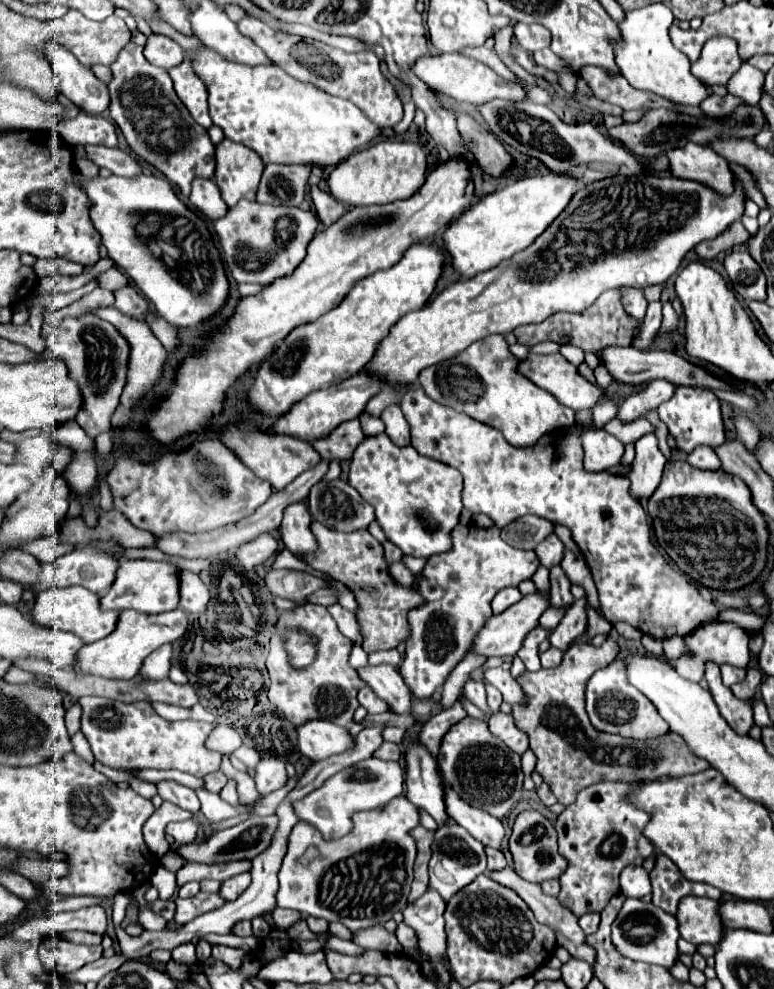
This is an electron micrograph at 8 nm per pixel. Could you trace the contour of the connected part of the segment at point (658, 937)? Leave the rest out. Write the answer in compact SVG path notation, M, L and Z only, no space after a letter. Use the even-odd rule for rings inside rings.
M626 899L612 925L612 941L616 943L616 949L624 957L652 963L652 965L672 967L674 961L678 959L678 947L676 947L678 939L680 939L680 933L678 933L676 917L640 899Z

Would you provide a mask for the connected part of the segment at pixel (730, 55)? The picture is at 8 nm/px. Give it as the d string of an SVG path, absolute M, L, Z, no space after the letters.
M712 37L704 45L700 59L692 63L692 75L696 75L708 87L726 85L740 65L742 59L736 51L736 43L732 43L728 37Z

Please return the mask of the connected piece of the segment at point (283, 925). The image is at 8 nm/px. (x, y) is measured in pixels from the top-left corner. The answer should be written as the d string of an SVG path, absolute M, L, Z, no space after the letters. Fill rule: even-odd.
M276 909L274 913L272 913L272 919L274 919L274 923L278 925L278 929L288 929L288 927L292 927L292 925L296 925L298 921L302 921L304 917L302 917L302 913L298 913L298 911L288 911L288 909Z

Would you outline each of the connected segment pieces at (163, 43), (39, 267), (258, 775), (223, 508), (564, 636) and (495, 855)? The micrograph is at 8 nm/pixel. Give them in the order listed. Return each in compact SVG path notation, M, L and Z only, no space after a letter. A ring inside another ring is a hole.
M152 33L148 37L146 47L144 47L144 55L148 61L152 61L154 65L164 67L164 69L176 67L184 59L182 47L172 37L166 37L160 33Z
M38 259L32 269L34 269L34 273L42 273L40 277L80 275L84 271L84 267L80 263L72 263L66 259Z
M264 755L258 765L254 767L254 781L256 781L256 789L260 795L268 795L280 787L286 785L288 777L286 777L286 769L284 763L276 757Z
M206 439L202 443L194 443L192 449L180 455L164 455L154 463L138 463L134 459L122 457L116 461L114 469L106 477L112 497L114 509L124 513L128 521L144 531L154 535L166 535L168 531L186 531L186 533L200 533L212 531L216 527L224 527L228 523L236 523L248 515L252 515L260 505L264 505L272 493L270 483L256 477L228 447L220 441Z
M586 597L576 599L574 605L566 611L566 615L562 617L562 621L558 623L558 627L554 627L554 631L550 631L550 645L566 651L570 647L570 643L586 631L588 625L588 615L586 615Z
M486 847L486 857L488 857L488 871L498 871L498 869L504 869L506 865L506 857L500 849L494 849L494 847Z

